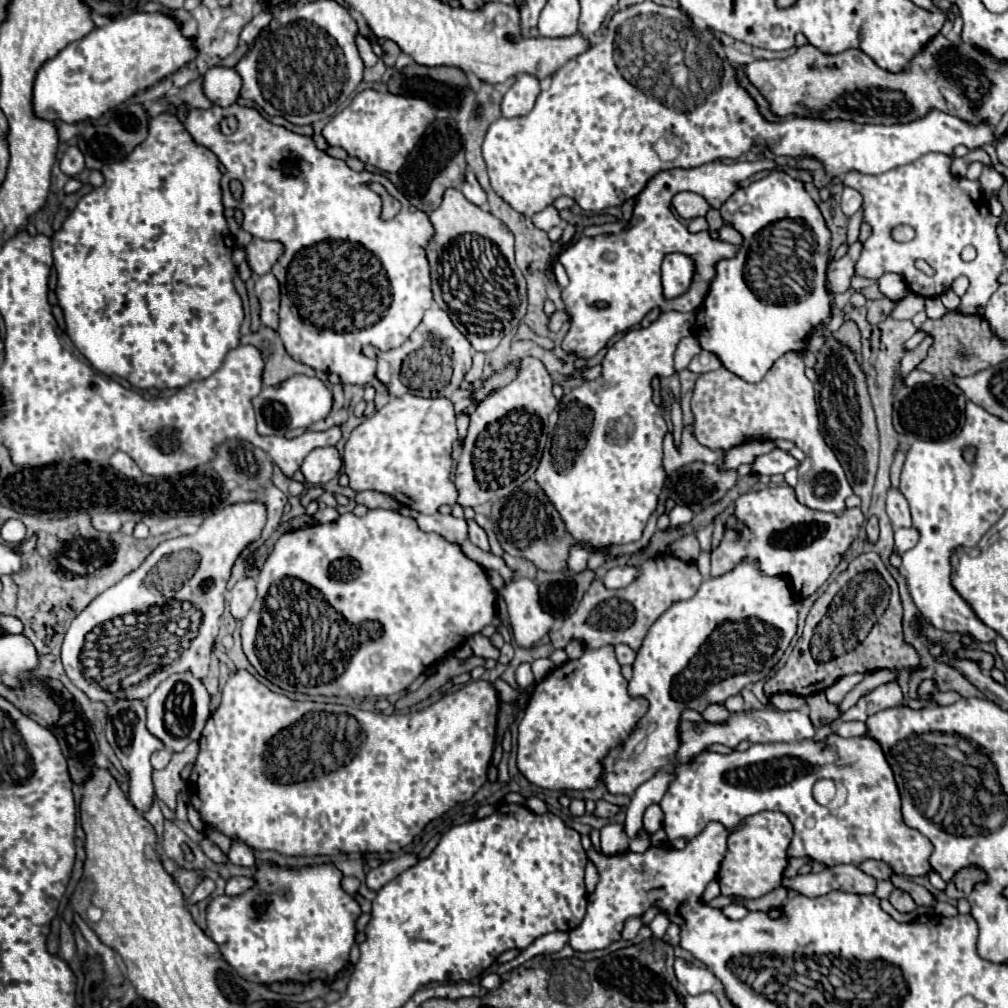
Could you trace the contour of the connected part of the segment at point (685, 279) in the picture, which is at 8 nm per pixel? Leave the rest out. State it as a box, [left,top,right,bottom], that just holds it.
[662,254,696,300]

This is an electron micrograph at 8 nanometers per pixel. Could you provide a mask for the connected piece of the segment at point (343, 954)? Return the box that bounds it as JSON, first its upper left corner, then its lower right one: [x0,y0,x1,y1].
[206,864,362,982]

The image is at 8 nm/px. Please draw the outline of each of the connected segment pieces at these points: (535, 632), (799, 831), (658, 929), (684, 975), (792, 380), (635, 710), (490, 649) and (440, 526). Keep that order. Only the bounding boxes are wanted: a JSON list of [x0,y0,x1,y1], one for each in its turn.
[[500,580,554,648],[660,734,932,876],[650,914,670,936],[674,962,716,994],[692,352,852,514],[518,646,648,790],[468,634,498,658],[414,514,468,544]]

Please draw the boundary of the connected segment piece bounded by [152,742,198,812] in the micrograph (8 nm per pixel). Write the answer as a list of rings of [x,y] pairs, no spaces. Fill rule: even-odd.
[[[192,742],[184,752],[174,754],[164,770],[156,770],[152,774],[156,798],[162,800],[172,812],[176,810],[176,796],[186,788],[186,780],[182,778],[180,772],[186,764],[192,764],[196,760],[196,754],[198,754],[198,742]]]

